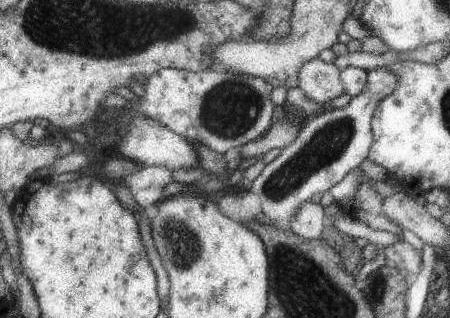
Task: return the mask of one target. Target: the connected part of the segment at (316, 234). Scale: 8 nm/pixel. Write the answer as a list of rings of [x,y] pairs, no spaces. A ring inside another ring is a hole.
[[[311,200],[302,201],[288,228],[307,239],[320,239],[326,219],[323,207]]]

